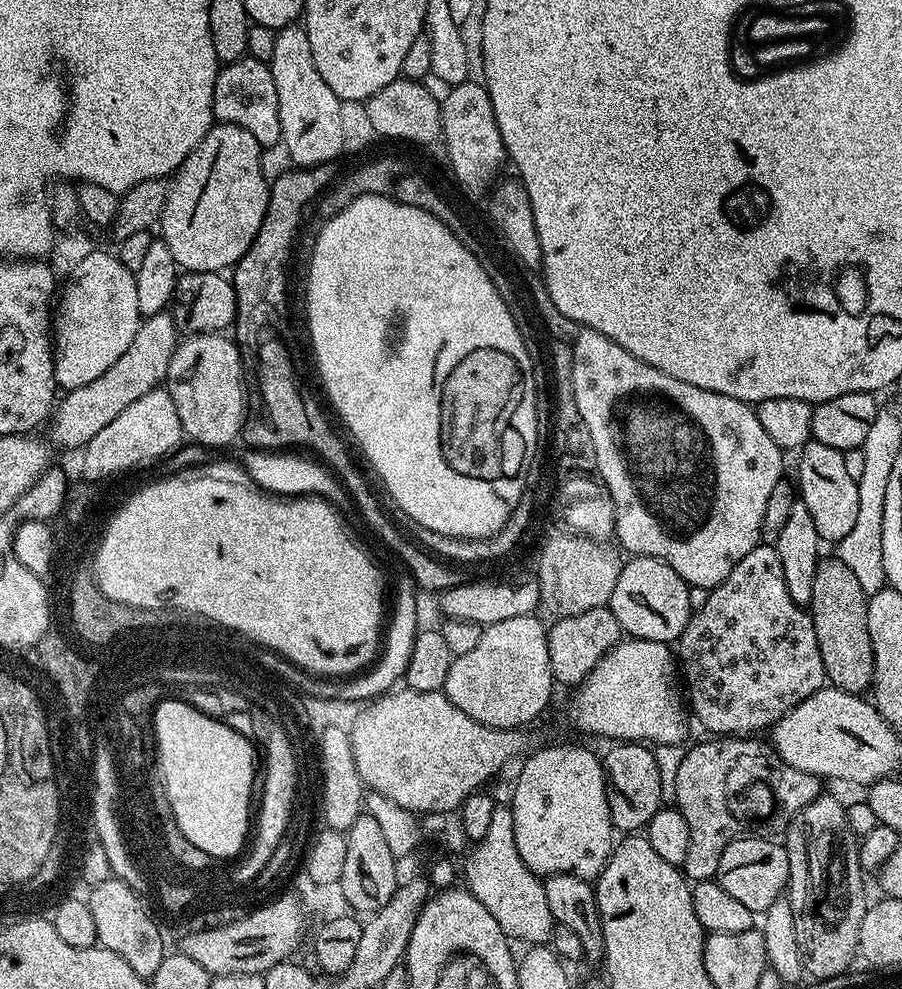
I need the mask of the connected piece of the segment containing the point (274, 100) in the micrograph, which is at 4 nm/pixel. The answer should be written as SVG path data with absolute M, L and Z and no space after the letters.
M247 54L240 60L223 65L217 71L214 82L212 115L219 123L242 126L242 130L250 130L250 134L254 134L254 138L258 138L261 149L268 150L275 144L277 147L281 143L280 123L278 122L278 90L274 90L271 67L265 61L255 60L253 56Z

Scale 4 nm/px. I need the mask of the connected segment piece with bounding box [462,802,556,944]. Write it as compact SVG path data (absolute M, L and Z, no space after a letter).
M503 802L496 804L490 816L489 829L472 848L466 858L464 872L462 868L468 890L497 919L498 926L510 940L526 940L528 944L547 943L553 937L556 923L547 905L541 877L530 871L518 853L511 805Z

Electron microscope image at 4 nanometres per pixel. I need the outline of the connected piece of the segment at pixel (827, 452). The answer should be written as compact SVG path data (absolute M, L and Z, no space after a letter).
M809 440L799 449L800 461L796 464L798 500L810 510L814 530L818 530L821 541L838 542L850 534L858 518L858 486L846 470L846 458L834 446L822 446L822 442Z

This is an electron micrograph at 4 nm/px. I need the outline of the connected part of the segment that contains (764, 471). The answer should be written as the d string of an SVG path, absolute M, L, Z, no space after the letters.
M589 328L580 329L571 349L574 399L578 404L579 423L590 430L590 438L594 438L594 450L598 453L596 472L614 502L615 539L620 539L621 546L632 556L653 556L666 562L666 566L675 570L689 586L702 586L709 590L718 587L728 577L730 570L734 570L734 566L738 566L738 562L742 562L742 558L746 558L746 554L750 554L750 550L761 543L762 514L766 514L766 501L770 499L774 486L778 486L785 475L785 453L774 442L774 438L770 438L770 434L762 430L762 422L758 422L755 407L745 404L743 400L690 386L690 382L678 382L678 378L670 378L670 374L662 374L662 370L634 358L634 354L618 346L618 342L606 338L606 334L598 334Z

